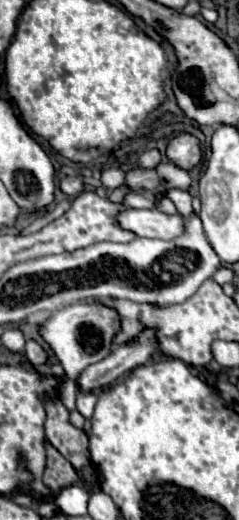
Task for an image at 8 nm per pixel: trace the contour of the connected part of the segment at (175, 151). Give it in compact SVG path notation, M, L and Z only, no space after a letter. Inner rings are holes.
M180 133L178 137L170 139L168 143L168 149L166 149L166 155L172 163L176 163L178 167L182 169L192 169L194 165L198 165L200 157L202 157L202 151L200 151L200 145L198 145L198 139L194 139L192 135L188 133Z

